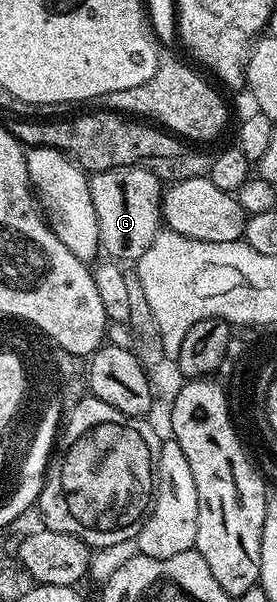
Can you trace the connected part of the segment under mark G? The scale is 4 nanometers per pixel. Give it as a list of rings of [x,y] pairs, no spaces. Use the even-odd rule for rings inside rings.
[[[125,165],[100,171],[90,177],[92,207],[96,207],[98,243],[107,258],[118,263],[137,262],[148,251],[152,239],[160,232],[162,220],[163,182],[142,166]]]

